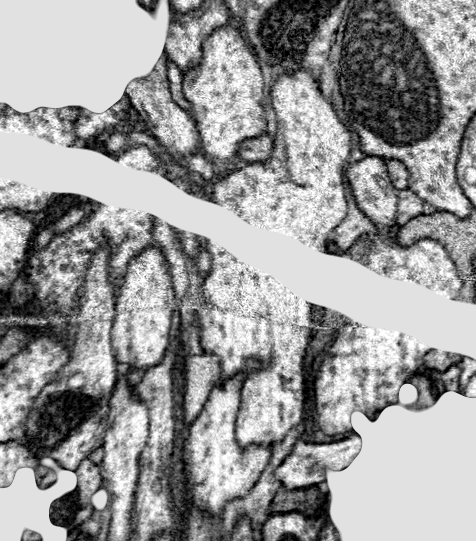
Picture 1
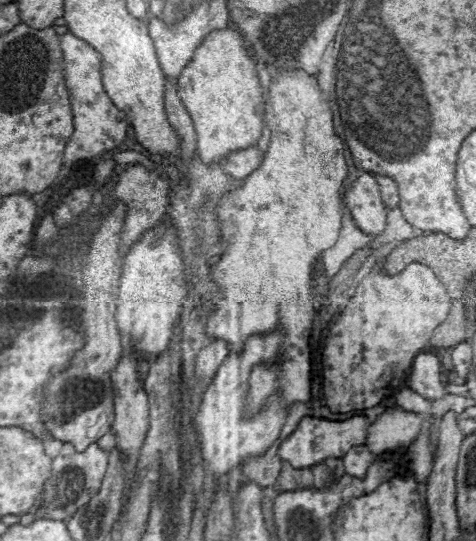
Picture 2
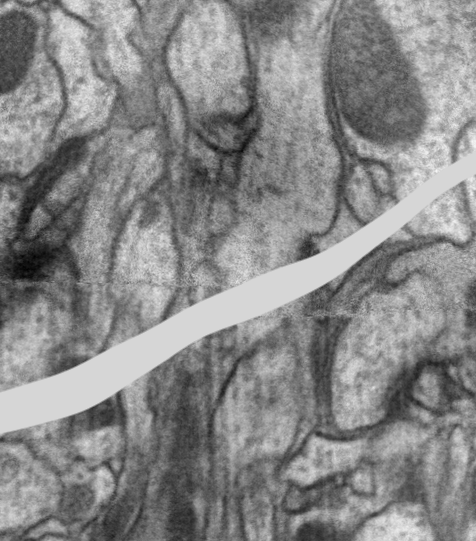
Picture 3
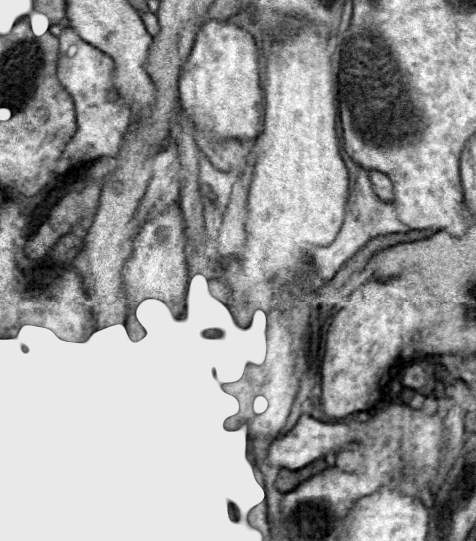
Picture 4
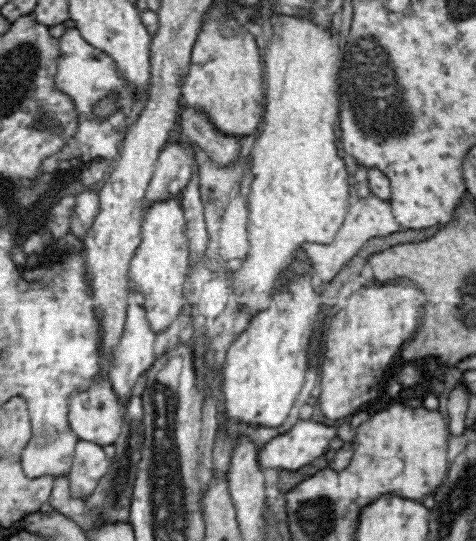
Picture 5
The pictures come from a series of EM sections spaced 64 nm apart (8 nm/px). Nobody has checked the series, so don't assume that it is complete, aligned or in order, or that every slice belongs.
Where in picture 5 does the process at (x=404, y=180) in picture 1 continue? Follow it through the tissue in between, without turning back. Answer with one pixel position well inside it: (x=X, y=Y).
(x=379, y=184)

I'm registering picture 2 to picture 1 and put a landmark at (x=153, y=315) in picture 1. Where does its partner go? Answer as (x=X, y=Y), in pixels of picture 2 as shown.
(x=155, y=309)

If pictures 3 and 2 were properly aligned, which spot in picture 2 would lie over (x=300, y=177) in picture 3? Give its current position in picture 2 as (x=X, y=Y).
(x=307, y=192)

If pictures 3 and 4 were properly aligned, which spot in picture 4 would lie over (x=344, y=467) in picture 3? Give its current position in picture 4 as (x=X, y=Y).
(x=336, y=449)

